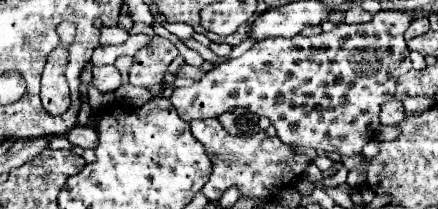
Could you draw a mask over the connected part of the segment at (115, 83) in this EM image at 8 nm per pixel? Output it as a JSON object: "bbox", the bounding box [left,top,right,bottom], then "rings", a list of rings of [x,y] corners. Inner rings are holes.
{"bbox":[92,64,120,92],"rings":[[[110,64],[110,66],[94,66],[92,74],[94,74],[92,84],[100,92],[114,92],[120,86],[120,70],[114,64]]]}

